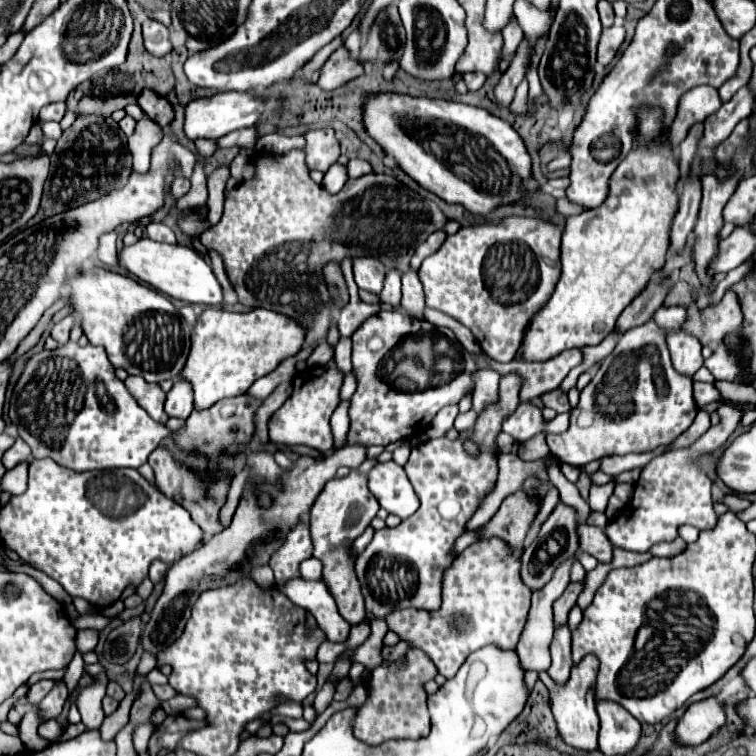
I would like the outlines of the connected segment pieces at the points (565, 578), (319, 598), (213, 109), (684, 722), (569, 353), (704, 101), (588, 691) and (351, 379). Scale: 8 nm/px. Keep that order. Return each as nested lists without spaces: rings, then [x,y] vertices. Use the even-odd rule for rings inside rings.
[[[573,559],[563,563],[555,571],[553,579],[543,587],[543,591],[535,591],[533,593],[531,609],[529,609],[529,615],[527,615],[527,623],[525,623],[525,629],[523,629],[521,639],[517,643],[517,649],[515,649],[519,659],[521,659],[521,665],[525,665],[525,671],[545,671],[551,665],[549,643],[551,643],[551,637],[553,637],[553,631],[555,631],[555,625],[553,625],[553,603],[555,603],[555,599],[561,597],[561,593],[569,585],[569,567],[571,567],[571,563],[573,563]]]
[[[289,579],[281,585],[281,591],[289,597],[291,603],[309,609],[321,631],[331,641],[345,641],[349,635],[351,625],[345,623],[333,603],[333,597],[329,591],[325,591],[325,585],[321,581],[305,581],[305,579]]]
[[[219,93],[209,99],[195,99],[185,105],[185,125],[183,131],[189,141],[195,139],[219,139],[231,131],[253,127],[263,113],[263,103],[259,97],[251,97],[249,93]]]
[[[711,697],[687,707],[685,715],[679,719],[673,739],[677,745],[699,745],[709,739],[725,723],[721,703]]]
[[[567,349],[555,355],[553,359],[547,359],[543,363],[527,363],[527,361],[511,361],[507,365],[491,361],[487,355],[479,357],[473,355],[477,367],[489,367],[495,369],[497,373],[509,373],[517,371],[523,377],[523,387],[521,387],[521,401],[531,401],[539,397],[545,391],[553,391],[561,385],[561,381],[567,377],[567,373],[581,363],[581,351],[579,349]]]
[[[699,85],[689,89],[677,105],[677,115],[671,123],[671,135],[669,141],[673,147],[677,147],[685,135],[687,129],[697,123],[697,121],[705,121],[709,115],[713,115],[722,106],[719,93],[715,87],[711,85]]]
[[[585,655],[579,663],[571,667],[569,679],[559,685],[553,679],[547,679],[547,673],[541,673],[541,681],[547,685],[549,695],[551,695],[551,709],[559,727],[561,737],[565,743],[569,743],[575,749],[583,751],[593,751],[597,749],[597,733],[599,733],[599,715],[595,709],[595,683],[597,683],[597,669],[599,661],[595,655]]]
[[[349,372],[345,376],[344,381],[343,381],[343,385],[340,390],[341,401],[351,398],[351,396],[353,395],[353,393],[356,390],[356,386],[357,386],[357,381],[354,376],[354,373]]]

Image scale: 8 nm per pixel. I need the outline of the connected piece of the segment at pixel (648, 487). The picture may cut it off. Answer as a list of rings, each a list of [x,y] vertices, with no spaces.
[[[723,405],[717,409],[717,413],[721,417],[719,425],[711,427],[695,445],[659,455],[651,459],[649,465],[645,465],[639,481],[635,483],[631,501],[625,505],[619,517],[609,521],[605,527],[605,535],[615,547],[625,551],[649,551],[649,547],[659,541],[675,539],[677,527],[683,523],[689,523],[697,529],[709,529],[713,527],[713,523],[717,523],[717,513],[713,511],[711,499],[711,479],[693,465],[693,459],[699,451],[703,451],[705,455],[719,451],[725,445],[727,437],[737,429],[743,411]]]

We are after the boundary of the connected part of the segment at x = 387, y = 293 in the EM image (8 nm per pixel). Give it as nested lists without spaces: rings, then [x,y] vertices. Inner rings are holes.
[[[389,269],[387,275],[385,275],[385,281],[383,281],[383,291],[381,291],[381,301],[383,303],[389,303],[393,307],[399,305],[401,301],[401,271],[399,269]]]

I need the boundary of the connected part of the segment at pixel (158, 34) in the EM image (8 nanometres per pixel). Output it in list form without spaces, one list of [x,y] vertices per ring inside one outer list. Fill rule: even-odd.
[[[147,19],[143,23],[143,41],[145,49],[155,57],[165,57],[167,53],[171,53],[169,29],[155,19]]]

